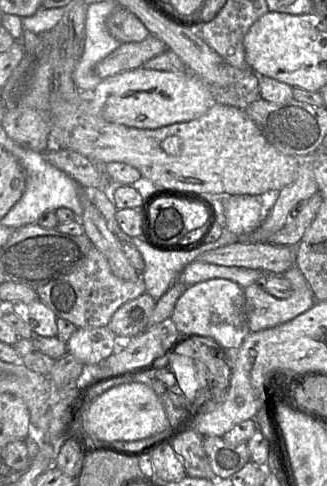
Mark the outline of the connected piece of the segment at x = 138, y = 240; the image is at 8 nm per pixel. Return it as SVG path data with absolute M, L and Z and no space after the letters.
M122 229L120 235L116 236L120 241L132 244L140 252L145 262L142 272L145 289L156 302L177 281L184 268L201 255L199 248L189 252L159 251L148 245L141 236L130 237Z

